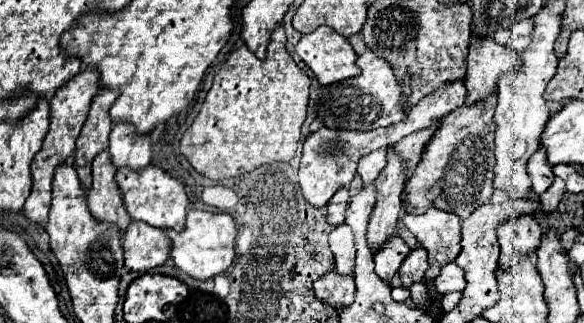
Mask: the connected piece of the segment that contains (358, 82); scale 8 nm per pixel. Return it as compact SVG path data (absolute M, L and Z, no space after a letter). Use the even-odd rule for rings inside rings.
M372 51L360 55L356 63L362 69L358 77L322 87L318 115L324 119L324 125L334 129L372 131L378 127L390 127L392 123L400 123L402 119L406 119L404 89L392 71L392 65Z

